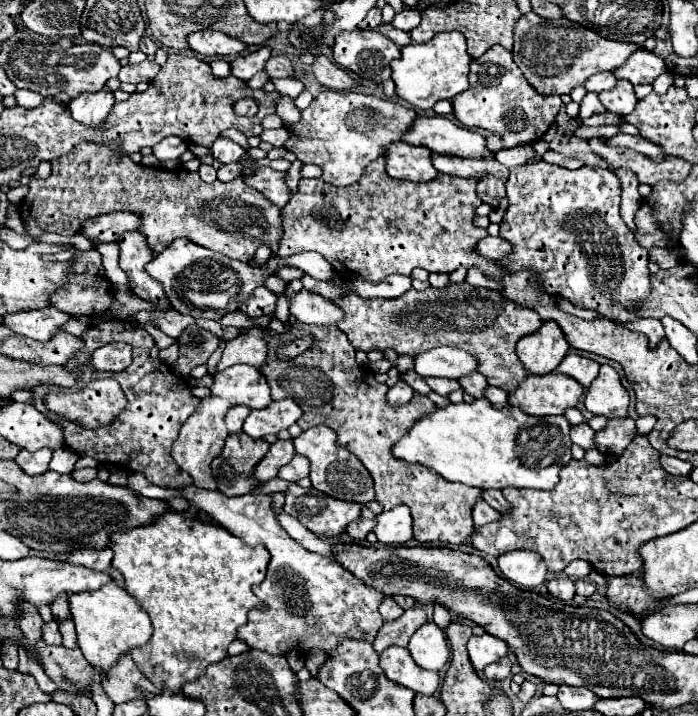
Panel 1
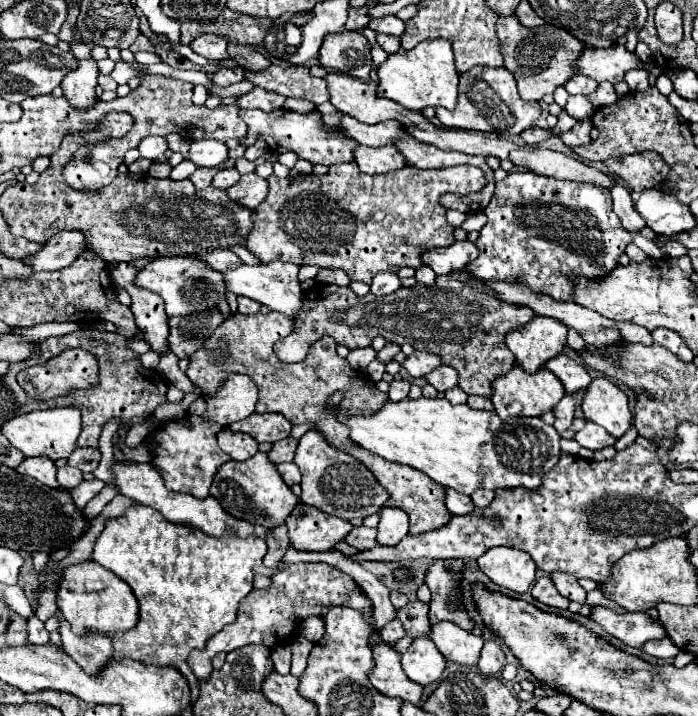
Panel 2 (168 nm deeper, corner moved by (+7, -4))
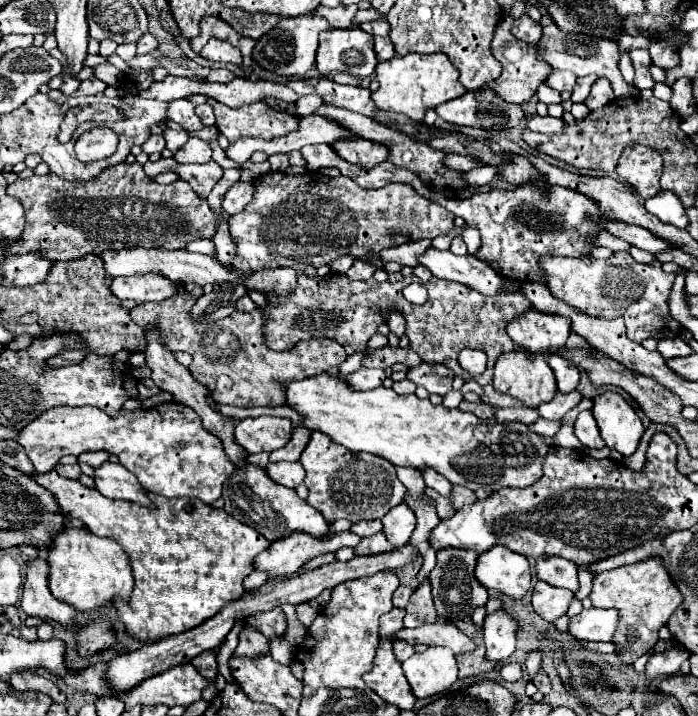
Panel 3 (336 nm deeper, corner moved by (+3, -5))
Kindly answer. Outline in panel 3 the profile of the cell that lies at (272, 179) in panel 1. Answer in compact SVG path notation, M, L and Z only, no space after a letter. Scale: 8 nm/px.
M237 182L223 198L223 206L221 206L223 212L229 216L239 214L253 200L253 194L255 194L253 182Z

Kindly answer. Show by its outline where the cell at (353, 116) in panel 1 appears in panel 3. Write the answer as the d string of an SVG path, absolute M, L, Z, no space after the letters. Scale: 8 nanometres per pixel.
M255 102L233 110L225 104L213 106L217 128L229 140L241 138L261 138L261 140L275 140L283 138L295 130L299 130L299 118L287 112L277 112L263 102Z

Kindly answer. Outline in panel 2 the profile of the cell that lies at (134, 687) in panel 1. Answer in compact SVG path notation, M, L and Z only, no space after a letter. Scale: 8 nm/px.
M57 615L57 619L59 619L57 633L61 635L65 653L69 653L69 657L73 657L89 675L95 675L99 667L111 661L113 655L111 637L105 637L103 633L75 635L71 633L71 625L61 615Z

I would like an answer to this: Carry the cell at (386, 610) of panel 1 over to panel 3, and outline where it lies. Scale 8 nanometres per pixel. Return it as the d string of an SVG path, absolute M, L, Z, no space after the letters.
M397 640L397 642L393 642L393 650L395 650L395 656L397 656L397 660L399 660L399 662L403 662L405 658L409 658L409 656L413 656L413 654L415 654L413 646L411 646L411 644L407 644L405 640Z

